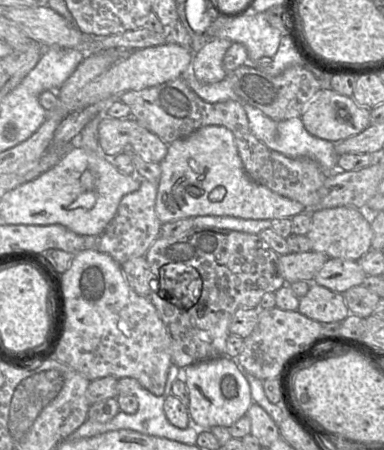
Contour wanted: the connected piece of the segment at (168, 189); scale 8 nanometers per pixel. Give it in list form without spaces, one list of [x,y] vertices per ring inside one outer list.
[[[207,125],[190,135],[168,144],[166,156],[159,163],[161,176],[157,182],[155,212],[160,222],[167,223],[196,216],[233,216],[243,219],[292,218],[306,211],[301,203],[279,195],[254,182],[246,173],[231,130],[221,125]]]

